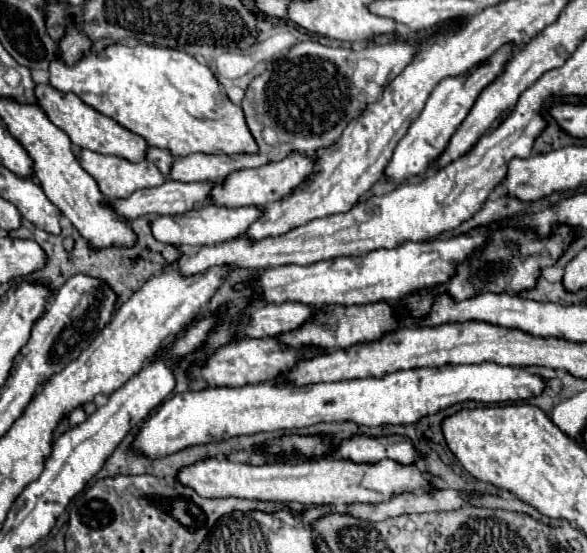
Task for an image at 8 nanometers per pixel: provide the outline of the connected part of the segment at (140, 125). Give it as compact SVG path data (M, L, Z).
M124 44L108 46L102 52L92 52L78 60L74 66L64 66L60 60L50 64L50 84L60 92L74 92L82 102L114 118L126 130L146 138L150 146L160 150L170 150L174 156L186 156L194 152L202 154L256 154L258 144L250 134L244 112L238 104L234 104L220 88L218 80L210 72L208 66L200 64L196 58L186 52L138 44L136 48L128 48Z

